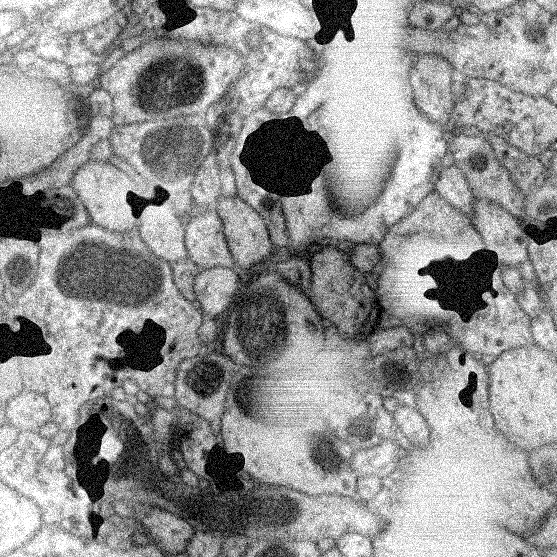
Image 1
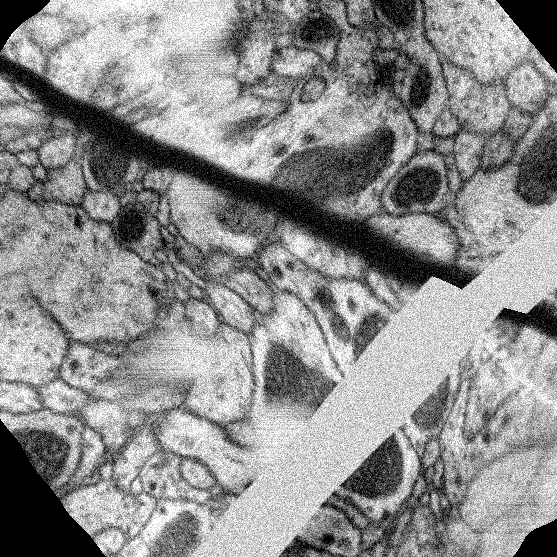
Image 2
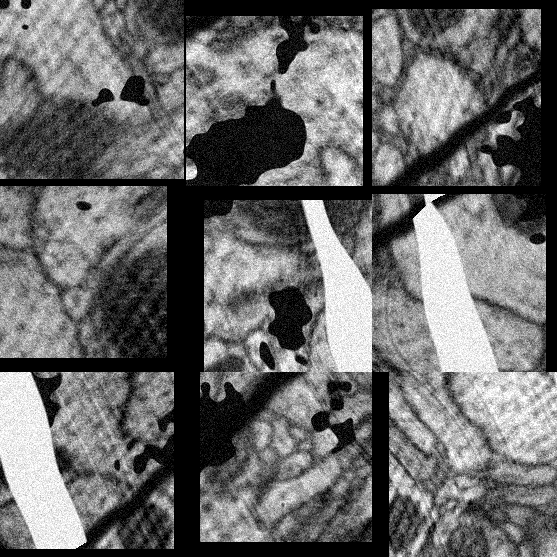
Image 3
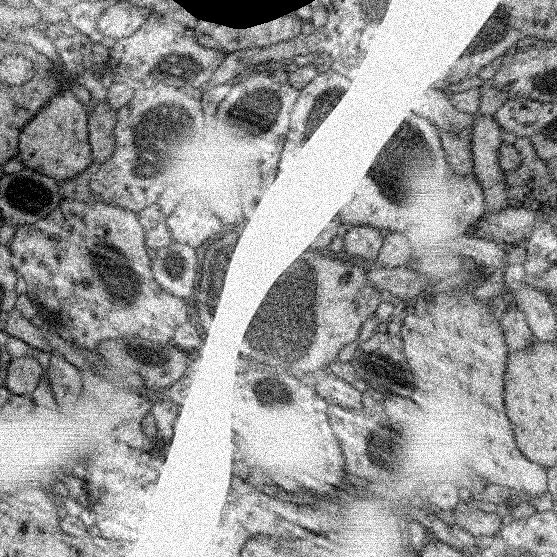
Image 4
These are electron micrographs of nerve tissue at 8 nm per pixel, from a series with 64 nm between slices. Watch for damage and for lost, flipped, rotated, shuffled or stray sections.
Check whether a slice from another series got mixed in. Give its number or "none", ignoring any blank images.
3

